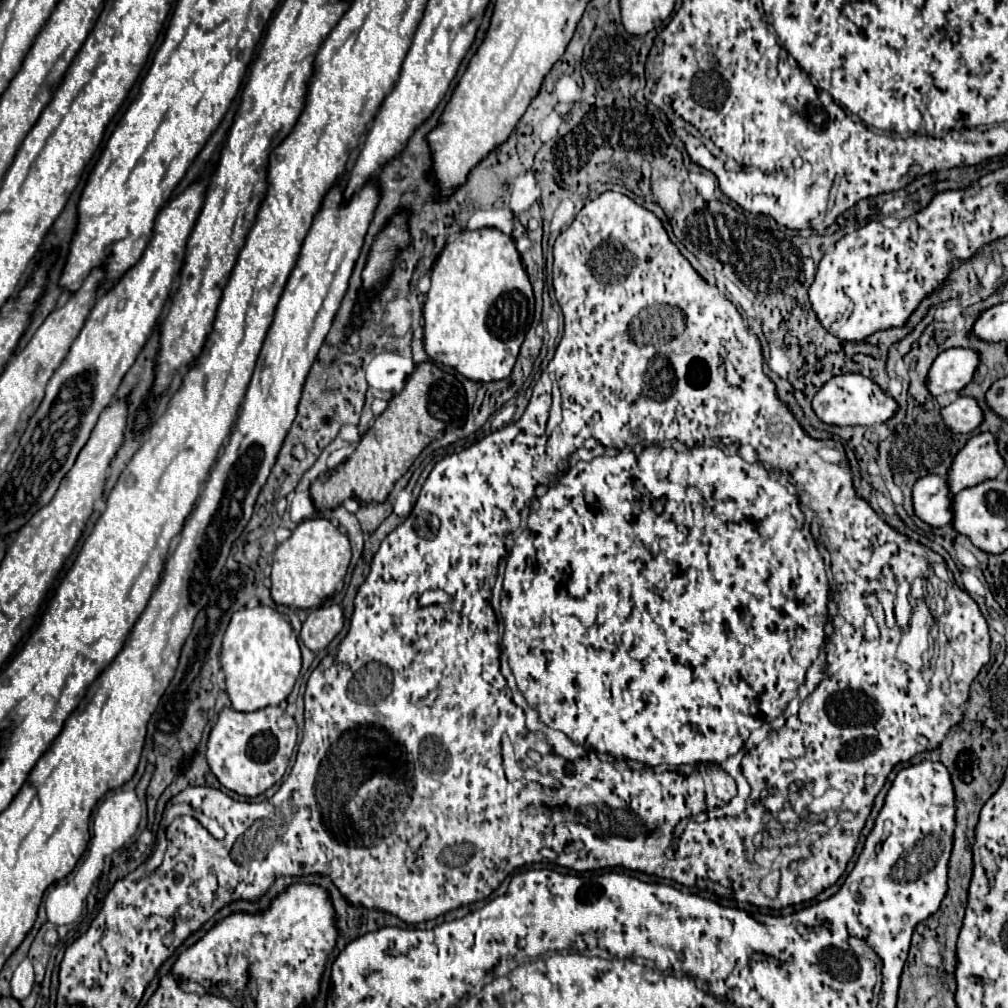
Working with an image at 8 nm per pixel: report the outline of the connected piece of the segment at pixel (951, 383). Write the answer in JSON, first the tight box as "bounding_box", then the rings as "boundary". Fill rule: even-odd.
{"bounding_box":[929,349,981,397],"boundary":[[[947,349],[929,369],[929,391],[939,397],[941,393],[959,393],[975,377],[981,365],[981,353],[975,349]]]}

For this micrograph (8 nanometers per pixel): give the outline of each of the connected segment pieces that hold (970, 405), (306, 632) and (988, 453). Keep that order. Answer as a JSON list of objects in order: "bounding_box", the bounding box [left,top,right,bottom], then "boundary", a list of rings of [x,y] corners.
[{"bounding_box":[941,397,983,433],"boundary":[[[957,397],[941,409],[945,425],[955,433],[971,433],[983,423],[983,409],[975,397]]]},{"bounding_box":[301,605,343,653],"boundary":[[[327,605],[309,613],[301,629],[301,639],[311,651],[317,653],[325,649],[341,629],[343,629],[343,609],[339,605]]]},{"bounding_box":[947,431,1005,495],"boundary":[[[989,431],[973,435],[957,453],[947,475],[951,493],[957,495],[965,487],[973,487],[985,479],[995,479],[1003,467],[1005,461],[997,451],[997,437]]]}]

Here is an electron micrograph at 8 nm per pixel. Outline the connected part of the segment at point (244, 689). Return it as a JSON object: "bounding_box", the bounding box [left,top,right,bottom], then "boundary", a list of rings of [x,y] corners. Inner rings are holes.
{"bounding_box":[221,607,301,711],"boundary":[[[271,607],[239,609],[225,631],[221,647],[225,691],[237,711],[257,711],[289,697],[301,671],[301,649],[291,623]]]}

